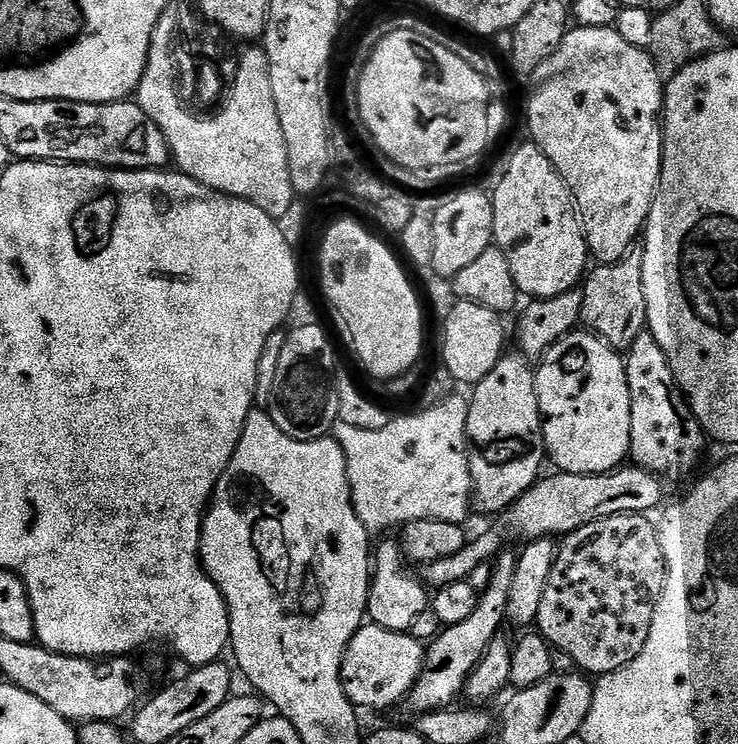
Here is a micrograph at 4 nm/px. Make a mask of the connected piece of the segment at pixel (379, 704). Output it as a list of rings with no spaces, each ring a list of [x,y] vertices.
[[[371,622],[361,624],[354,638],[350,638],[342,658],[340,681],[346,698],[360,710],[392,708],[399,700],[407,701],[424,668],[425,651],[425,645],[407,632],[386,630]]]

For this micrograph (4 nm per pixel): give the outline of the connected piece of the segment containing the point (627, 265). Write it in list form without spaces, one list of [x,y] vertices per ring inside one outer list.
[[[633,248],[618,262],[593,267],[582,284],[580,324],[621,354],[634,346],[638,334],[645,332],[648,326],[646,290],[642,282],[643,265],[643,251]]]

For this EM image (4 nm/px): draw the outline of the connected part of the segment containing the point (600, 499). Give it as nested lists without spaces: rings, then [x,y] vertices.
[[[621,466],[606,474],[557,471],[555,475],[545,475],[532,484],[530,490],[526,490],[514,504],[495,517],[496,525],[493,528],[486,529],[477,540],[469,539],[462,550],[458,550],[458,554],[423,565],[423,583],[432,590],[450,586],[459,580],[467,580],[470,574],[474,574],[474,570],[478,570],[478,566],[495,561],[509,545],[519,545],[530,540],[567,538],[574,530],[590,522],[631,512],[648,514],[651,508],[659,509],[665,503],[661,477],[647,472],[645,468]]]

